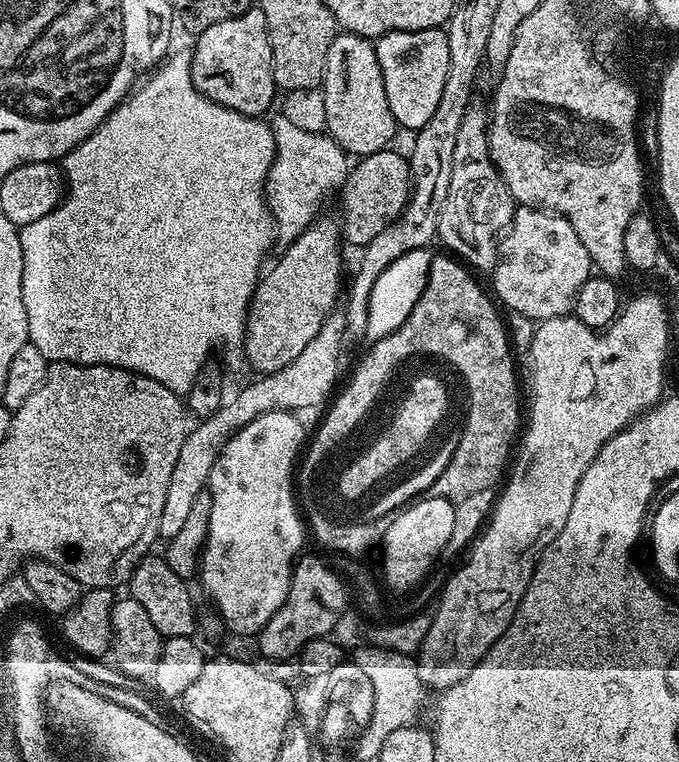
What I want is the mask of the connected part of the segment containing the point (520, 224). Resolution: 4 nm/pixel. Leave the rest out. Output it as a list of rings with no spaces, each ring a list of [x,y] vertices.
[[[520,206],[498,241],[498,259],[490,276],[496,287],[495,299],[504,303],[508,312],[526,314],[526,318],[539,322],[569,315],[582,282],[593,272],[590,254],[586,254],[586,246],[582,246],[567,218]]]

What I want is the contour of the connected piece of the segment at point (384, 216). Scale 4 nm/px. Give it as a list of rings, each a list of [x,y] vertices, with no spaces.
[[[391,147],[383,148],[381,152],[375,152],[369,156],[357,159],[351,165],[348,177],[344,180],[339,189],[340,196],[340,216],[339,223],[342,225],[342,236],[345,241],[348,240],[357,246],[369,244],[377,234],[382,234],[390,222],[394,222],[402,214],[402,210],[408,201],[408,195],[412,192],[412,175],[408,165],[408,157],[403,151],[392,152]]]

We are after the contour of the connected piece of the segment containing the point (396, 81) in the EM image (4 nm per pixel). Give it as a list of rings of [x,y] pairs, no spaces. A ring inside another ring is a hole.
[[[444,28],[414,30],[413,32],[388,32],[375,41],[378,66],[382,70],[382,82],[386,86],[386,102],[390,102],[390,114],[394,114],[401,129],[415,130],[426,126],[442,99],[442,86],[446,86],[446,70],[450,70],[450,42]]]

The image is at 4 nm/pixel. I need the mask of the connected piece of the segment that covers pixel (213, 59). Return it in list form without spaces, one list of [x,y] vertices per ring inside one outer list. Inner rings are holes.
[[[253,11],[251,15],[244,16],[243,20],[229,21],[227,24],[218,23],[212,31],[195,37],[196,48],[191,49],[192,77],[194,86],[206,98],[218,102],[218,106],[226,106],[238,114],[247,116],[265,115],[264,111],[272,104],[272,99],[278,95],[278,89],[272,73],[272,51],[268,41],[268,23],[266,17],[260,16],[260,12]]]

